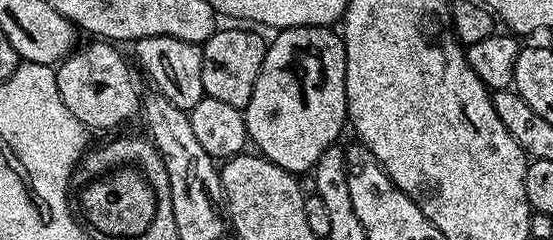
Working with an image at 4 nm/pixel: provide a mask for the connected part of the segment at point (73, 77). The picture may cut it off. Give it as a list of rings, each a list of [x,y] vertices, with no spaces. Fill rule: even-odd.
[[[105,39],[91,42],[91,45],[83,44],[57,66],[60,99],[64,99],[64,107],[68,107],[87,130],[114,129],[139,116],[140,88],[130,74],[129,63],[114,50],[117,48],[111,42]]]

